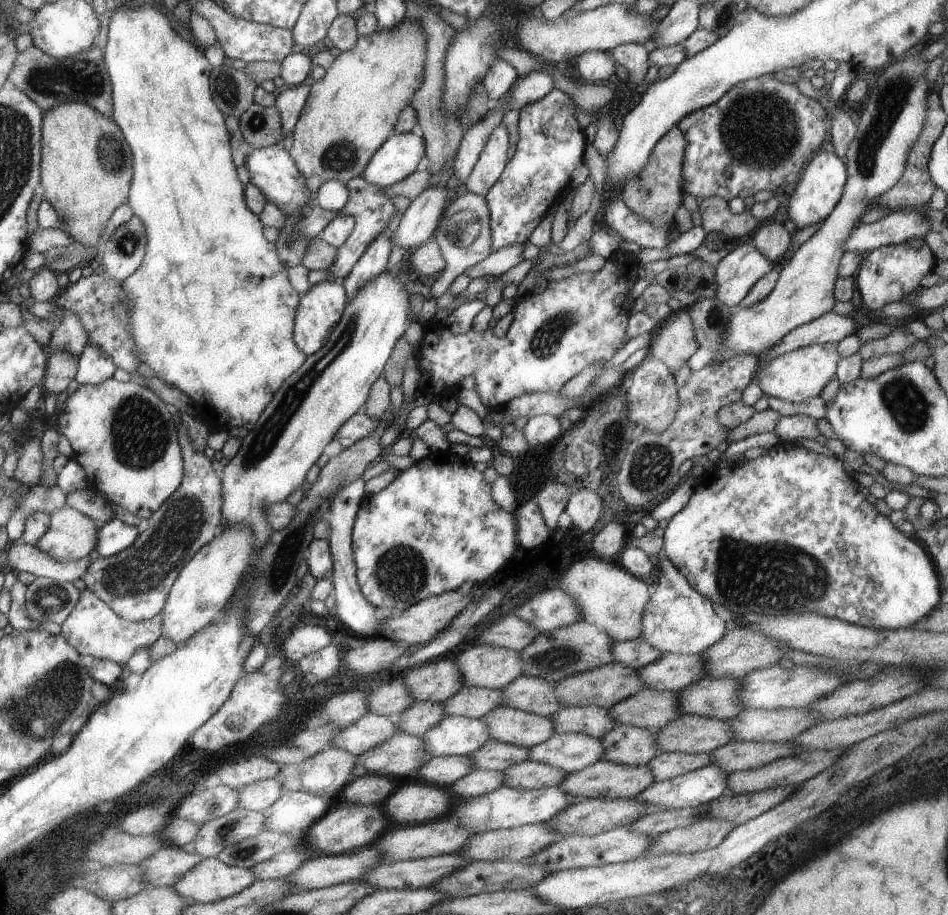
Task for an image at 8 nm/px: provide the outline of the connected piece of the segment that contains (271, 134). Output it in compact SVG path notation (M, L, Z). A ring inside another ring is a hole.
M252 103L237 119L240 132L251 148L261 149L280 142L283 126L276 107Z

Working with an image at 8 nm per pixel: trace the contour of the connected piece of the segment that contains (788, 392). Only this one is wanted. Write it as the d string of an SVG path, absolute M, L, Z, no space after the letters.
M837 343L808 345L771 360L763 367L757 383L768 397L774 396L796 404L803 403L809 398L817 397L828 382L835 378L841 360Z

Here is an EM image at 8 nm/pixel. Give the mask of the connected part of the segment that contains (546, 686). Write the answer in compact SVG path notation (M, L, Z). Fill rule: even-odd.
M520 675L502 687L502 705L548 717L564 707L558 702L555 684L538 677Z

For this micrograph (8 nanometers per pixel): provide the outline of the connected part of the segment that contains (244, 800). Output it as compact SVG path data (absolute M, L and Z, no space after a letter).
M274 777L247 784L245 790L239 792L239 808L250 811L264 811L270 808L285 791L280 780Z

